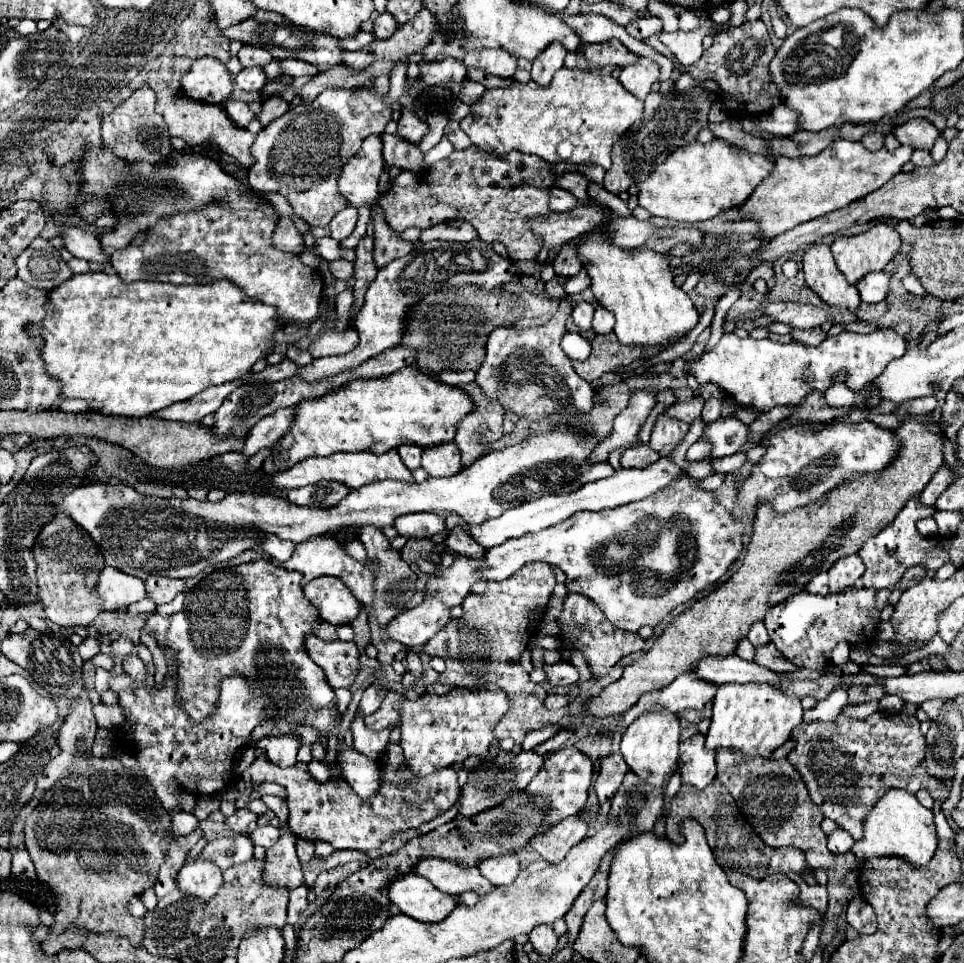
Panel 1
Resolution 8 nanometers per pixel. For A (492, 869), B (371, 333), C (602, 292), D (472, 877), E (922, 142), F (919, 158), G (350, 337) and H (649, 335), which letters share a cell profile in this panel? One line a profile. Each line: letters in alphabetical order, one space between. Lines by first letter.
A
B
C H
D
E
F
G

